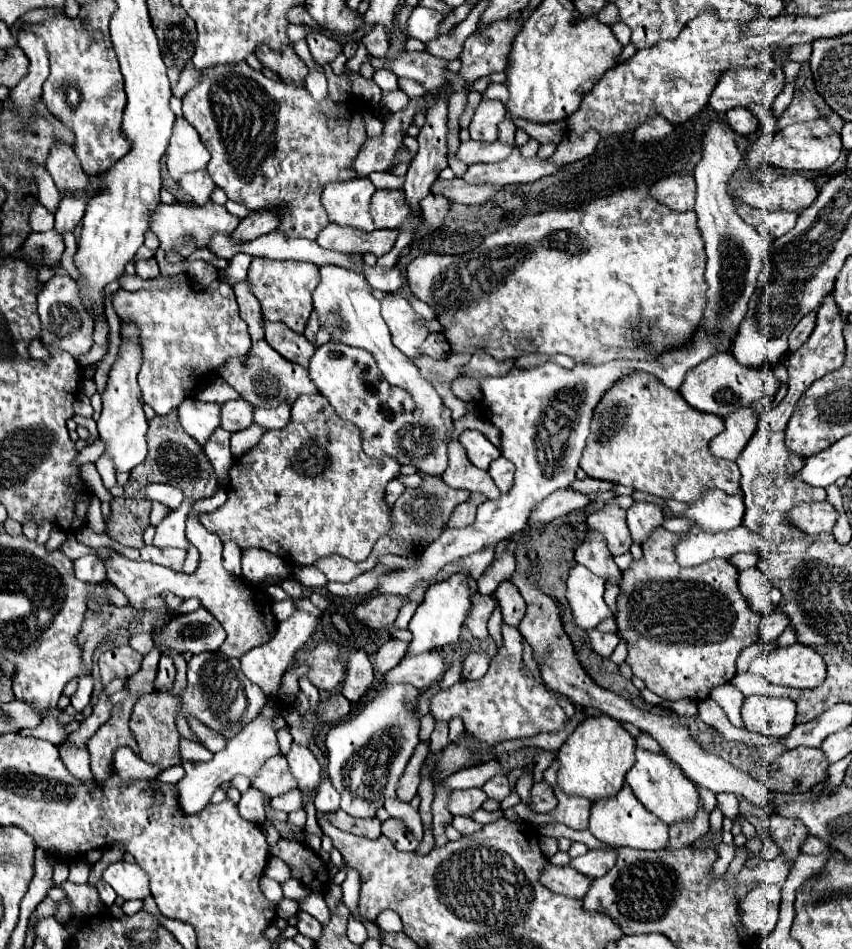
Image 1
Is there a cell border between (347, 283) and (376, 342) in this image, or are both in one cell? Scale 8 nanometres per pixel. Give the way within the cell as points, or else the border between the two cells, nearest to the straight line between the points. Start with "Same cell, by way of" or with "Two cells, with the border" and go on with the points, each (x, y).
Same cell, by way of (344, 297), (361, 331)

